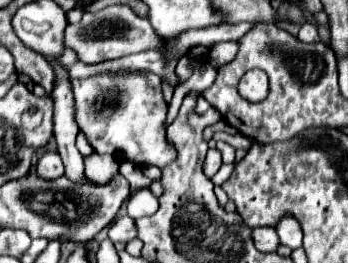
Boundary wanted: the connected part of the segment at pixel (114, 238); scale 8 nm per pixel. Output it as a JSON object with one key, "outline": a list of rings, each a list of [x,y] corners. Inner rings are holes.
{"outline":[[[119,216],[109,228],[109,240],[113,244],[127,244],[133,238],[137,238],[135,220],[129,216]]]}

